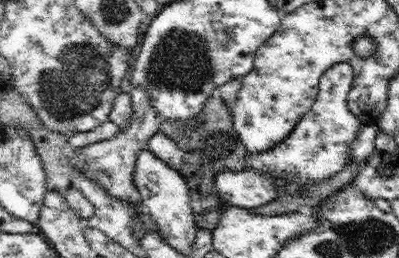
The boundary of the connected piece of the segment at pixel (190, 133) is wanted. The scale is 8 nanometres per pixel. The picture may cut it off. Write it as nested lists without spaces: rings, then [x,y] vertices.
[[[216,89],[204,102],[204,107],[198,112],[196,117],[192,117],[191,120],[184,121],[184,123],[177,123],[176,121],[168,121],[163,118],[160,119],[160,131],[162,134],[172,138],[178,146],[181,146],[182,152],[182,165],[180,165],[180,171],[182,177],[186,180],[188,188],[190,188],[190,205],[196,213],[202,213],[207,210],[217,210],[222,203],[221,195],[217,190],[214,177],[216,173],[224,171],[224,169],[245,170],[247,168],[247,145],[244,145],[240,141],[239,134],[233,127],[233,116],[231,115],[231,108],[224,102],[220,95],[220,90]]]

